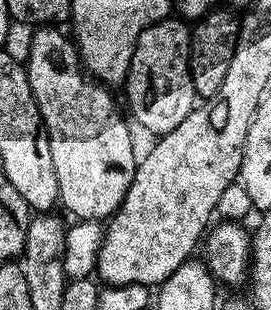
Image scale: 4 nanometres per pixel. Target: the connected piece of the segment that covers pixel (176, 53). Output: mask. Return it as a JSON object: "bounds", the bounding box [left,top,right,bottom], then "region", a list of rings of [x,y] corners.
{"bounds":[124,18,196,138],"region":[[[167,18],[148,26],[141,34],[134,47],[130,69],[124,81],[126,88],[126,104],[130,107],[129,115],[134,115],[133,123],[143,128],[146,132],[151,132],[151,137],[157,138],[168,134],[168,130],[176,130],[184,118],[196,106],[196,93],[192,86],[190,77],[190,28],[182,25],[181,19]]]}

